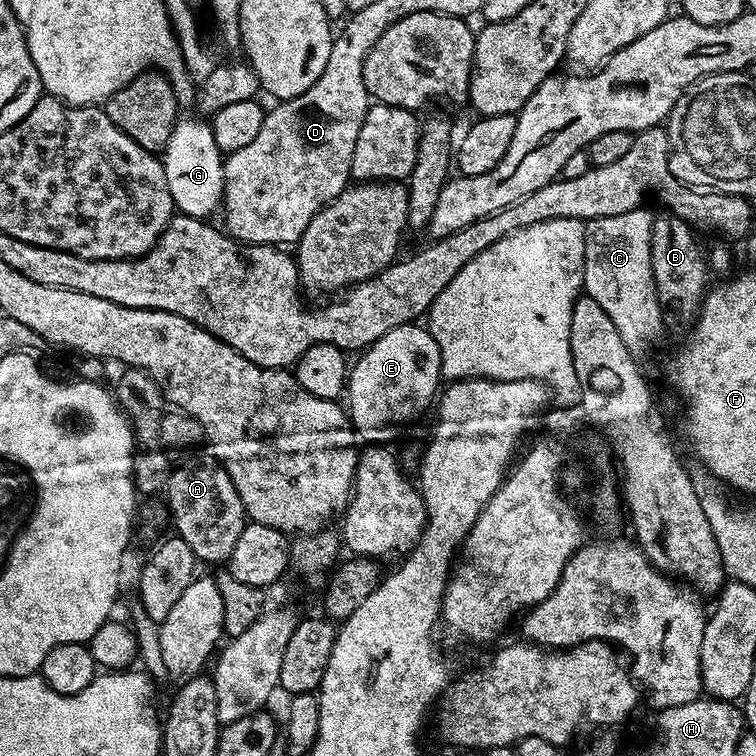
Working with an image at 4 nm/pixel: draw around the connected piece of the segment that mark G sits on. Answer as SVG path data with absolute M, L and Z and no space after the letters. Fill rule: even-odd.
M196 118L188 119L186 124L178 122L162 159L173 207L181 215L207 219L219 211L224 196L224 154L214 140L209 123Z

